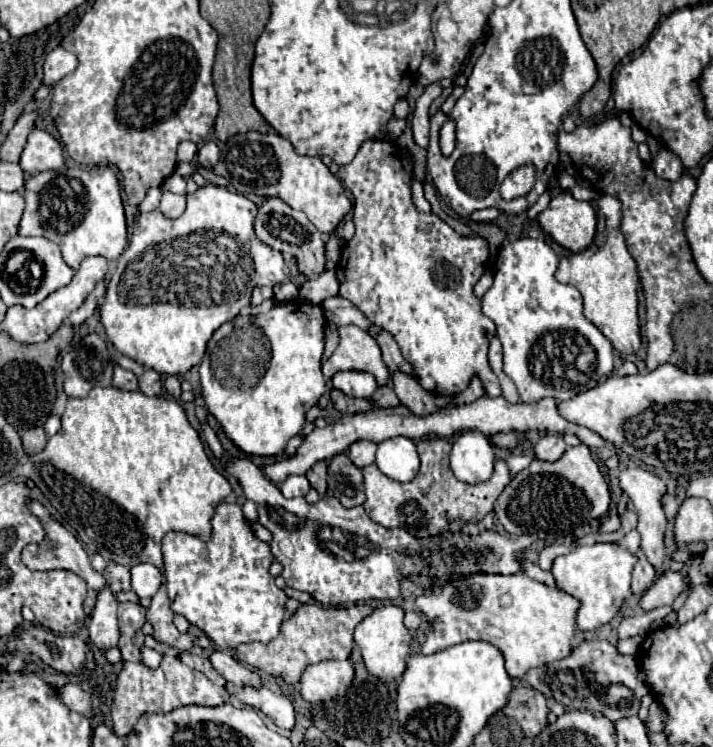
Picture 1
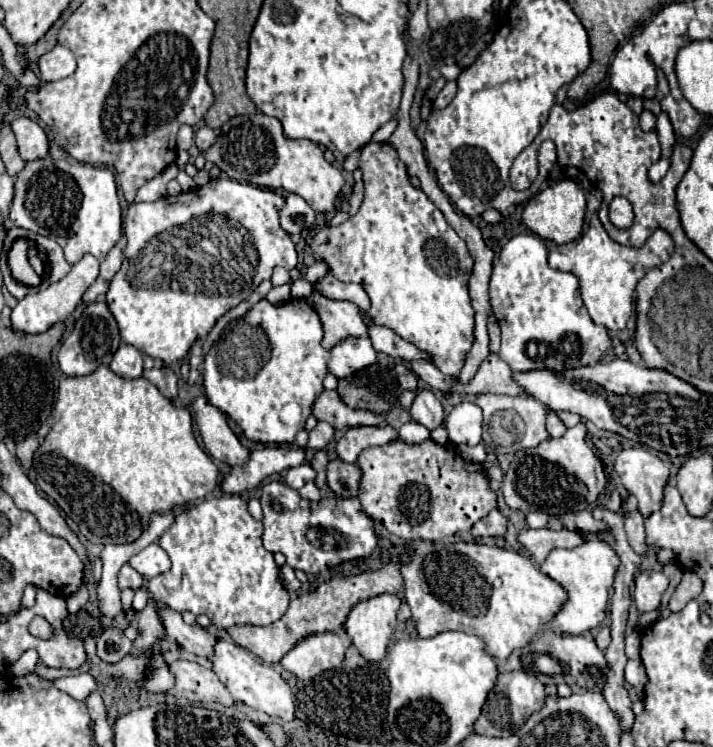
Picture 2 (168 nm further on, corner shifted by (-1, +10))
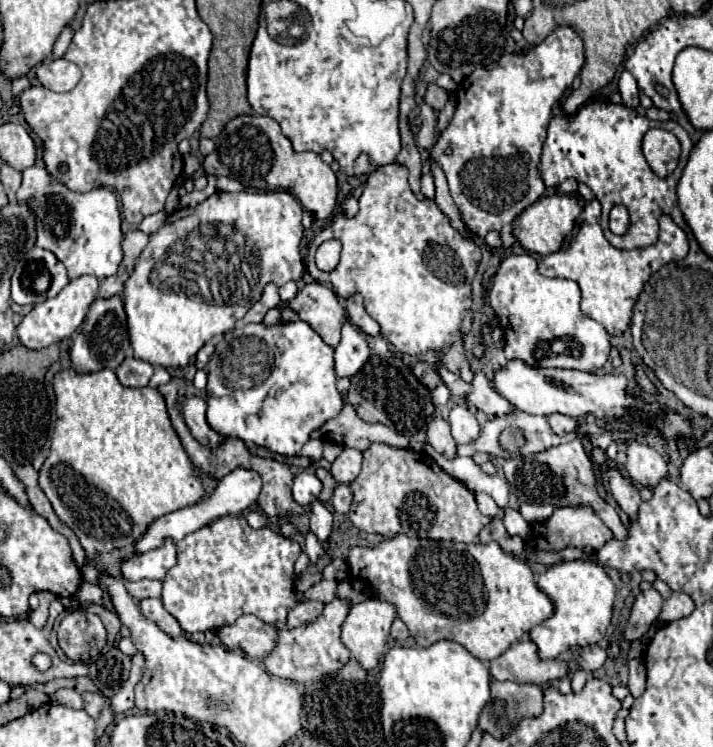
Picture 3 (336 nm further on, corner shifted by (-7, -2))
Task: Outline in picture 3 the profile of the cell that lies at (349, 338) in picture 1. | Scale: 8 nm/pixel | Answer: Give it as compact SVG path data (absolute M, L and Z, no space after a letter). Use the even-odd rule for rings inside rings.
M307 284L291 300L291 308L299 314L301 320L311 324L311 328L323 338L325 344L337 348L341 340L341 328L345 322L349 322L349 318L345 306L327 284Z

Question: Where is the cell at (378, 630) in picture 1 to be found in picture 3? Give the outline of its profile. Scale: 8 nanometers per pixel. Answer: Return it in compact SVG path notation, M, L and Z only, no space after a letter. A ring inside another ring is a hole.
M369 598L369 600L365 600L361 604L353 604L349 608L349 614L341 626L341 640L351 650L351 656L365 670L373 670L379 666L381 656L383 656L385 646L387 646L389 628L391 628L395 618L397 618L397 608L391 602L383 602L379 598Z

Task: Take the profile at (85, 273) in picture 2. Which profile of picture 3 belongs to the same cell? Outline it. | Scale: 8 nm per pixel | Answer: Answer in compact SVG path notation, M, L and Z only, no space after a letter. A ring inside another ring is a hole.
M81 276L81 278L71 280L55 298L35 304L33 310L27 316L23 316L21 324L17 326L17 336L19 336L21 344L25 348L39 350L39 348L57 344L63 338L69 338L79 328L79 324L85 320L89 306L97 298L97 290L99 290L99 280L95 276Z

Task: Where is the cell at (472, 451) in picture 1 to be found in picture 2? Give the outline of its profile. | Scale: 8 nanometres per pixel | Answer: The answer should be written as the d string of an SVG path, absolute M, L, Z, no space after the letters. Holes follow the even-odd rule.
M469 400L453 406L445 420L445 430L453 444L475 446L481 442L481 408Z

